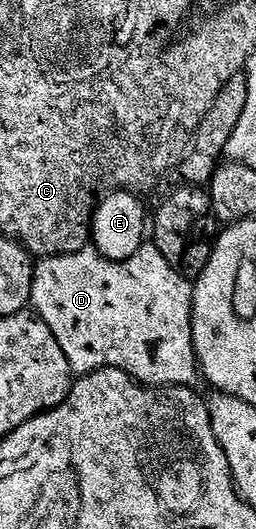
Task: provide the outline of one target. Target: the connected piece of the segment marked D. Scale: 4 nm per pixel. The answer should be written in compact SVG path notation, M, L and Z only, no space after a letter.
M144 245L123 263L105 259L97 249L41 260L34 268L30 302L33 314L52 329L52 337L56 337L60 349L64 349L64 357L68 357L68 365L75 376L115 367L151 389L190 387L193 379L199 378L192 337L194 288L191 280L168 265L156 246Z

